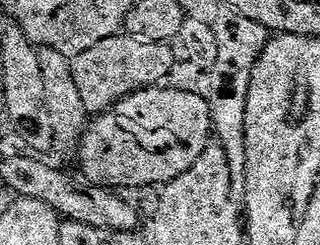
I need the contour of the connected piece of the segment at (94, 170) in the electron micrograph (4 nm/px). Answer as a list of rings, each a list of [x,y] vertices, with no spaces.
[[[165,87],[160,93],[152,93],[149,89],[131,93],[105,113],[91,118],[89,124],[93,129],[91,132],[85,130],[81,134],[85,139],[84,150],[82,156],[78,158],[85,182],[111,191],[123,191],[122,189],[137,191],[152,184],[166,185],[169,181],[178,179],[178,175],[190,171],[190,167],[199,157],[196,153],[152,153],[152,135],[158,135],[156,131],[152,131],[152,127],[156,127],[156,103],[182,103],[182,87]]]

